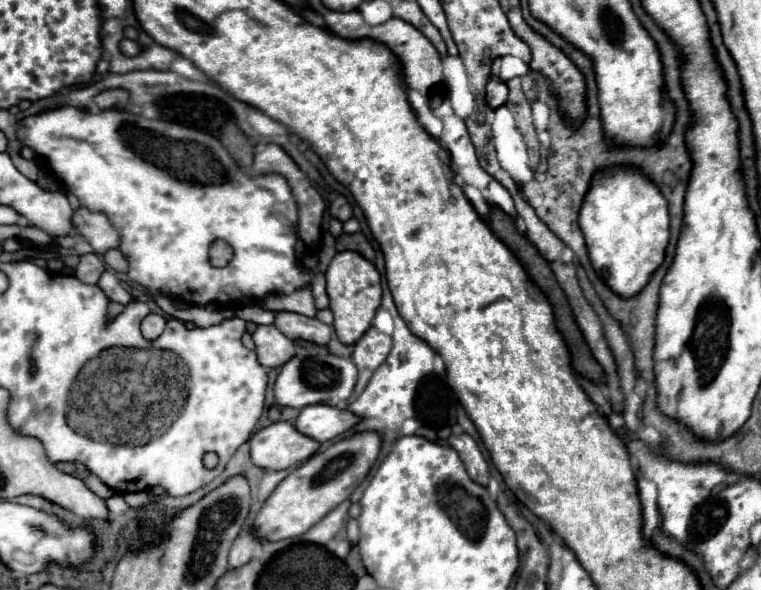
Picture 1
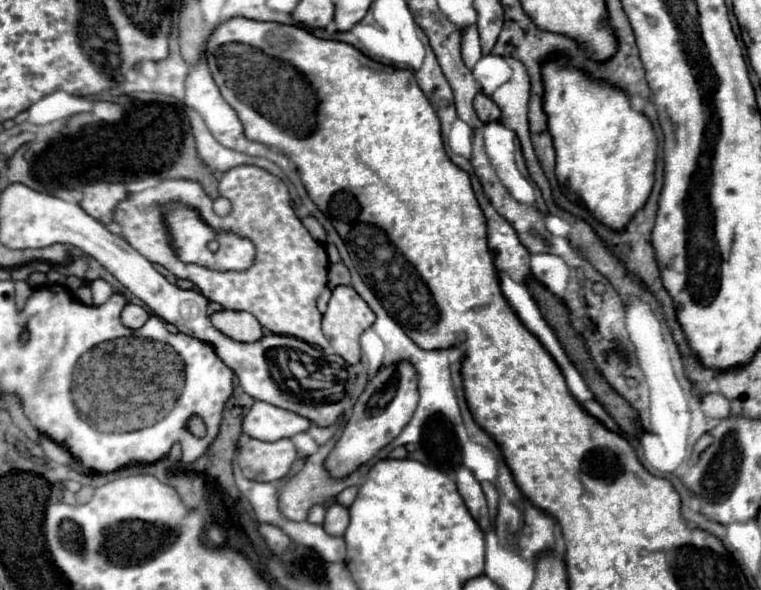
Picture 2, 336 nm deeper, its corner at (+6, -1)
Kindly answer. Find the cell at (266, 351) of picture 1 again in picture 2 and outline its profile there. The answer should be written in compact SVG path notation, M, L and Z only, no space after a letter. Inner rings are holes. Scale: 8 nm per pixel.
M221 310L221 312L213 312L209 318L211 318L211 324L219 332L223 332L225 336L229 336L237 342L255 342L263 336L261 324L249 312Z

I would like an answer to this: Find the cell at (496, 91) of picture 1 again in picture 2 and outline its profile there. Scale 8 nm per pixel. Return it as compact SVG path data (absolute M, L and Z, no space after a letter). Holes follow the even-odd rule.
M479 92L479 94L475 96L473 106L475 106L475 112L477 112L479 120L485 122L485 124L487 124L487 122L495 122L495 120L499 120L499 116L501 116L499 106L497 106L489 96L485 96L483 92Z

